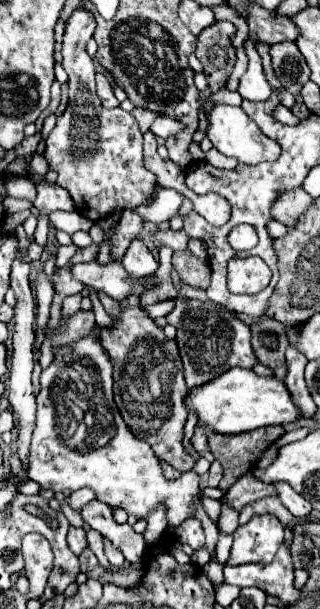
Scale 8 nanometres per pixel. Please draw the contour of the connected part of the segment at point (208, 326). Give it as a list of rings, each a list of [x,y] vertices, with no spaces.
[[[178,296],[174,300],[174,310],[166,316],[166,320],[178,330],[176,340],[184,362],[184,380],[188,392],[190,388],[198,388],[200,384],[214,380],[216,376],[224,374],[234,366],[252,368],[254,364],[258,364],[254,350],[250,346],[248,326],[220,304],[212,304],[210,300],[202,302],[202,300],[188,300]]]

